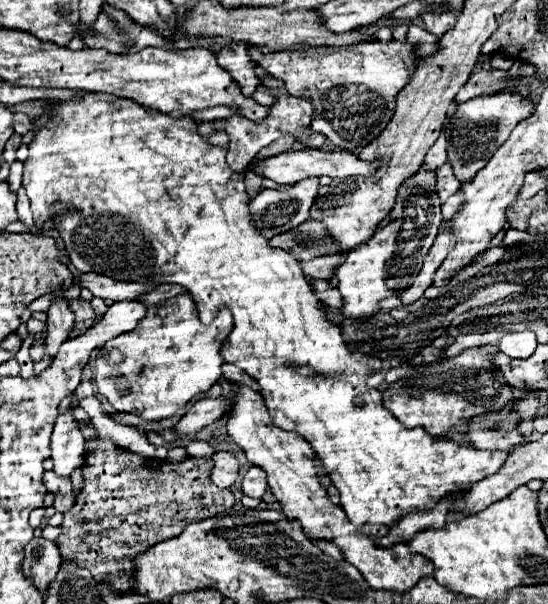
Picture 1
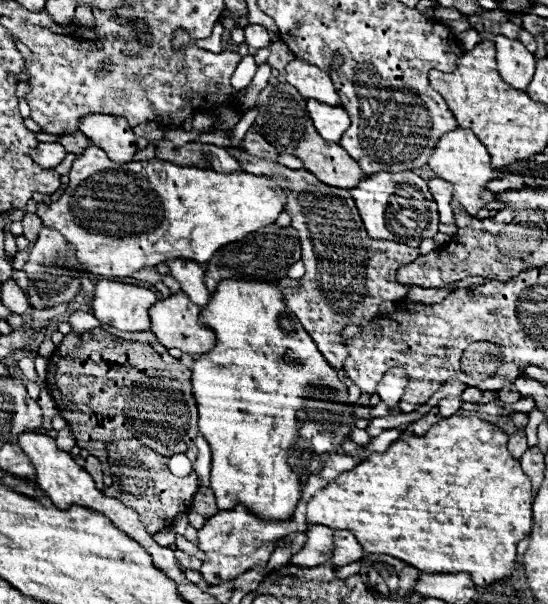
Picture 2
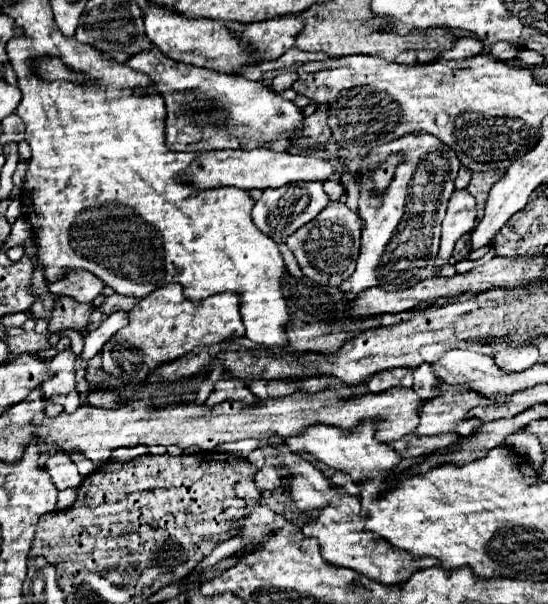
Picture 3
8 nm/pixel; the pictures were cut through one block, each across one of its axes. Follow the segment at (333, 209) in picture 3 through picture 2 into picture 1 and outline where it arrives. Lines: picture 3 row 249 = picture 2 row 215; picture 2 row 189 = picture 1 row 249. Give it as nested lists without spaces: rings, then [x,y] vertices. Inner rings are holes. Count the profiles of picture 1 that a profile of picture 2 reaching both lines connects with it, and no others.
[[[306,220],[304,224],[300,224],[298,228],[292,228],[280,236],[274,236],[270,240],[270,244],[274,248],[282,248],[282,250],[292,250],[292,248],[312,248],[314,256],[310,258],[318,258],[318,256],[338,256],[342,250],[330,240],[326,228],[322,222],[318,220]]]

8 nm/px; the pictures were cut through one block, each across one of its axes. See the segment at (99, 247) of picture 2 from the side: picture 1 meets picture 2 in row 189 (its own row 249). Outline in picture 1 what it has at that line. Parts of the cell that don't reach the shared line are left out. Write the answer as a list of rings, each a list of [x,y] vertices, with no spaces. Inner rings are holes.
[[[88,92],[82,100],[66,100],[66,102],[54,102],[48,110],[54,112],[52,116],[52,124],[40,128],[34,136],[34,140],[30,142],[30,156],[24,162],[24,188],[26,194],[30,198],[30,206],[34,212],[34,222],[36,226],[42,226],[44,220],[54,220],[56,228],[64,240],[66,252],[74,264],[74,268],[78,272],[98,272],[104,276],[110,276],[114,280],[132,280],[132,282],[170,282],[170,284],[180,284],[184,288],[188,288],[196,308],[198,308],[198,316],[202,320],[202,324],[210,324],[216,314],[220,312],[222,306],[226,306],[232,316],[234,316],[234,330],[230,332],[230,336],[226,338],[224,346],[222,346],[222,358],[226,362],[236,364],[238,368],[242,368],[248,376],[252,376],[256,380],[256,384],[262,388],[260,394],[266,402],[266,408],[274,420],[274,424],[278,424],[284,430],[292,430],[300,436],[304,436],[308,440],[308,444],[312,446],[312,450],[316,452],[318,460],[324,460],[324,470],[330,476],[332,484],[338,488],[340,492],[340,504],[344,508],[344,512],[348,514],[348,518],[356,524],[362,526],[366,522],[370,524],[384,524],[384,526],[392,526],[400,516],[406,515],[413,510],[430,510],[438,500],[449,494],[458,494],[462,488],[466,488],[468,484],[478,482],[480,478],[494,474],[506,460],[508,452],[506,450],[496,450],[496,452],[486,452],[486,450],[478,450],[472,448],[470,444],[456,444],[454,440],[440,440],[436,436],[430,436],[422,426],[416,426],[412,430],[404,428],[394,416],[392,412],[388,412],[382,406],[382,392],[376,388],[368,388],[366,378],[372,370],[380,370],[382,368],[382,360],[368,356],[364,352],[352,350],[344,338],[342,338],[342,330],[340,326],[336,326],[332,320],[328,320],[328,314],[324,312],[324,304],[318,300],[316,292],[312,290],[312,286],[308,284],[298,260],[294,260],[286,250],[280,248],[270,248],[268,240],[264,236],[260,236],[260,232],[256,230],[256,226],[252,224],[250,212],[248,212],[248,196],[246,196],[246,188],[244,188],[244,174],[236,174],[226,166],[226,148],[220,146],[212,146],[208,144],[200,134],[198,134],[198,126],[196,122],[188,116],[184,116],[184,120],[172,120],[172,116],[160,116],[160,112],[148,112],[148,108],[144,108],[142,104],[136,104],[132,100],[126,98],[116,98],[110,94],[92,94]],[[54,202],[64,202],[68,208],[76,208],[78,212],[64,212],[58,216],[52,216],[50,206]],[[356,398],[364,398],[364,404],[358,406],[354,404]]]

